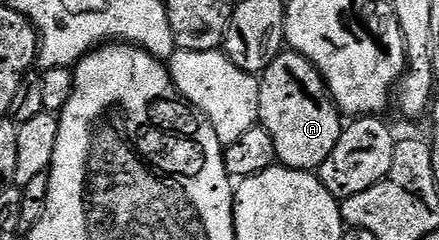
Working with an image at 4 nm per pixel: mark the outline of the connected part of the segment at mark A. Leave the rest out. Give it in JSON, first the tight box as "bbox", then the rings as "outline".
{"bbox":[259,49,342,172],"outline":[[[285,49],[264,69],[260,78],[259,125],[270,132],[279,165],[289,170],[316,172],[326,156],[334,152],[334,144],[338,144],[342,115],[318,68],[295,50]]]}

